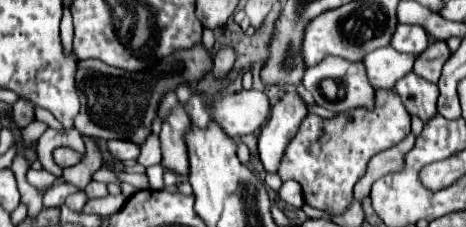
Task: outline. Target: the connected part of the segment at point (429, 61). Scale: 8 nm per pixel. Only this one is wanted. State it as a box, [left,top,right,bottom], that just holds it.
[414,41,450,83]

